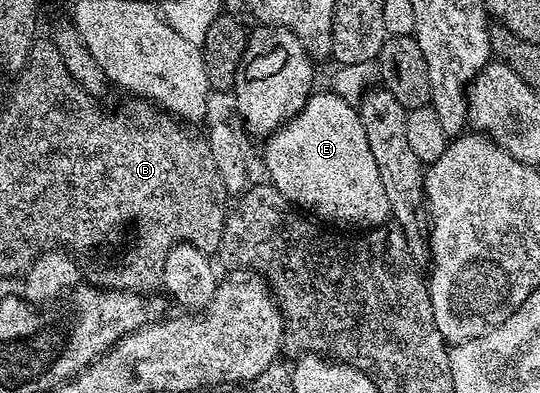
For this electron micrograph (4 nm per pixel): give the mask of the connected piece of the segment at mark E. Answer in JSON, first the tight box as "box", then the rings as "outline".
{"box":[264,91,392,230],"outline":[[[317,91],[309,96],[306,106],[283,128],[267,137],[264,148],[264,164],[268,167],[267,179],[297,209],[319,218],[333,220],[336,224],[353,224],[356,230],[371,230],[389,223],[392,211],[382,178],[378,174],[378,162],[370,154],[370,142],[366,140],[366,130],[360,121],[360,113],[352,108],[345,97],[337,92]]]}

